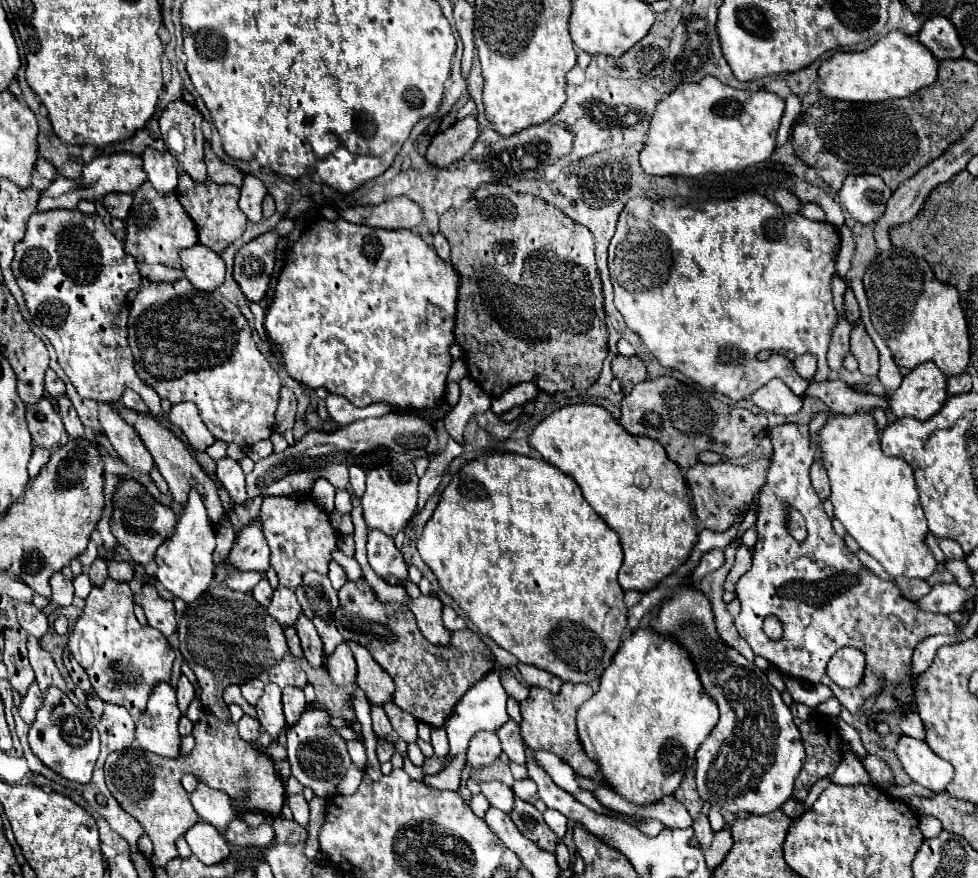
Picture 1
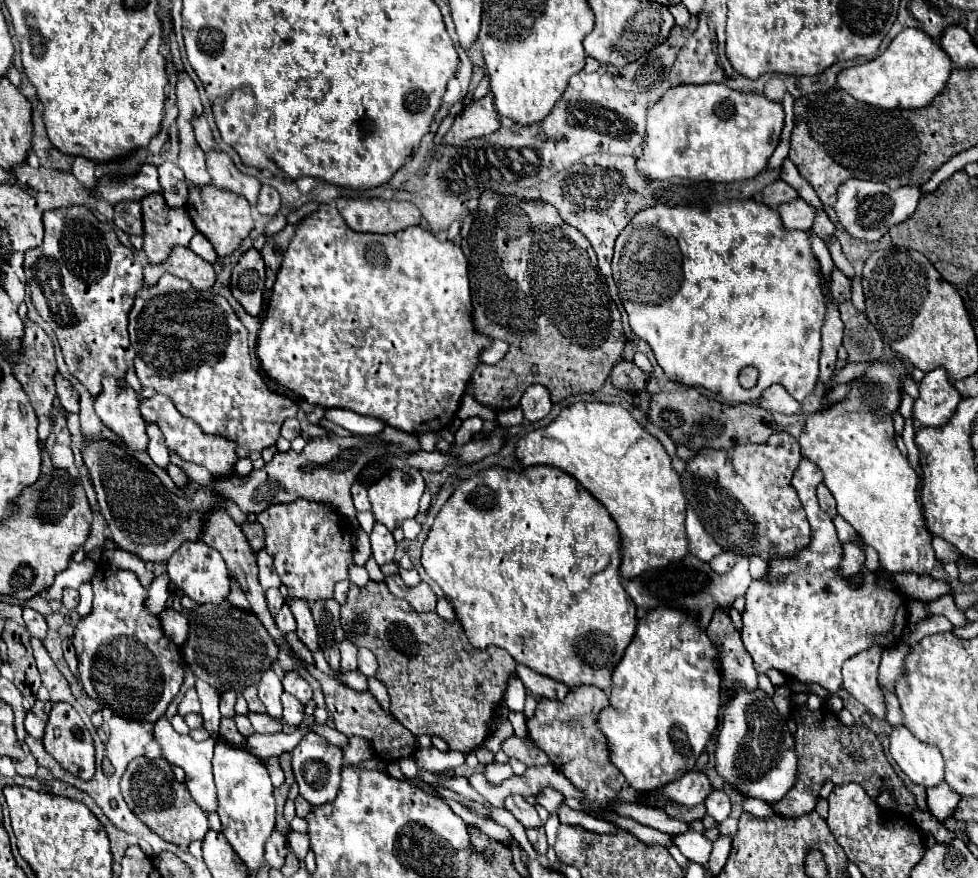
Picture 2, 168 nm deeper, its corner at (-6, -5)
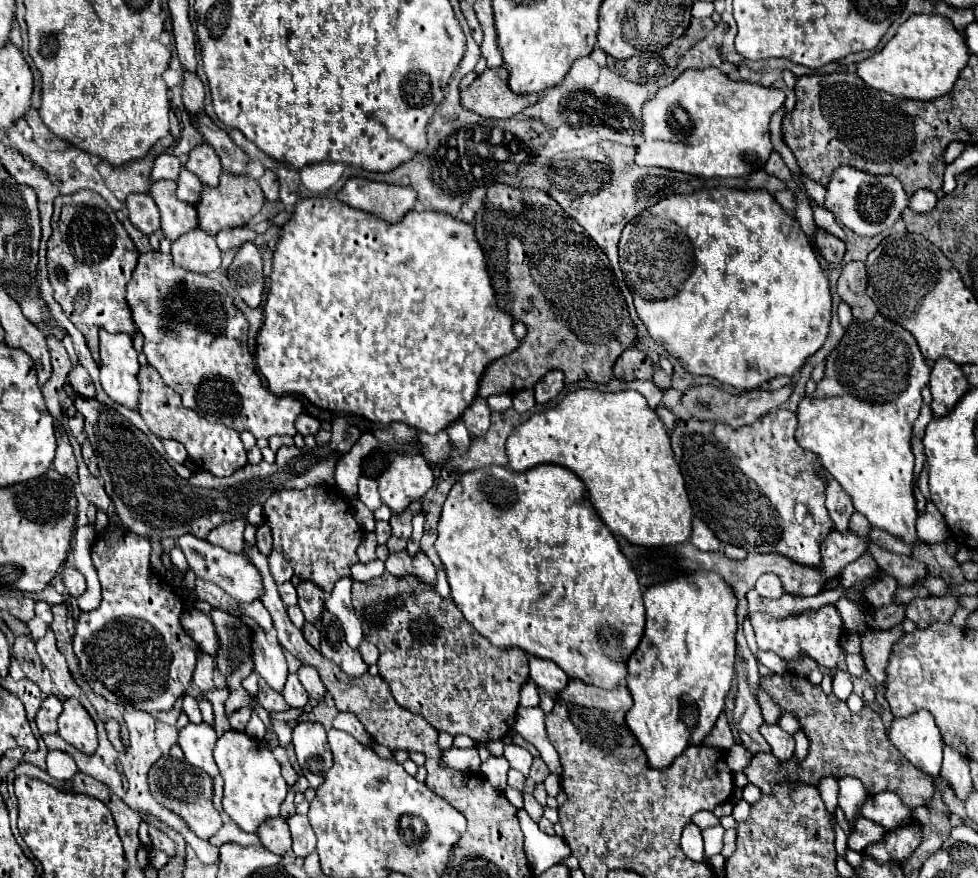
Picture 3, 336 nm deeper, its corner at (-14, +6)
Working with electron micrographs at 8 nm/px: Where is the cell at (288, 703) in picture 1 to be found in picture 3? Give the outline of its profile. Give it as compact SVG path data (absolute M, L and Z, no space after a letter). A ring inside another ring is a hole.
M290 674L288 680L286 680L286 686L282 690L282 696L286 698L286 702L292 706L292 708L304 708L306 702L308 702L308 694L304 690L304 686L300 684L298 676L296 674Z

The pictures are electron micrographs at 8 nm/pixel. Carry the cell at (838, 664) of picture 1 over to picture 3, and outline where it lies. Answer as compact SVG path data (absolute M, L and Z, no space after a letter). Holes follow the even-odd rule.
M846 654L846 666L852 676L862 676L866 672L866 664L862 654Z

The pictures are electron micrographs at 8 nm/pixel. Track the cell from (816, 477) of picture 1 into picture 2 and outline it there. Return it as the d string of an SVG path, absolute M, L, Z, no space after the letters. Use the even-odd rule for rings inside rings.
M824 483L818 485L818 503L822 511L826 511L830 517L836 517L836 501Z

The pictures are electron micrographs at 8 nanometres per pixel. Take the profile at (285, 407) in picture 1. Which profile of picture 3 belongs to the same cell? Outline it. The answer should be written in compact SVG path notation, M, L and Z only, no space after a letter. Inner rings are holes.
M300 414L298 420L296 420L296 430L302 434L302 436L308 436L308 434L316 434L320 430L320 422L318 418L310 416L310 414Z

